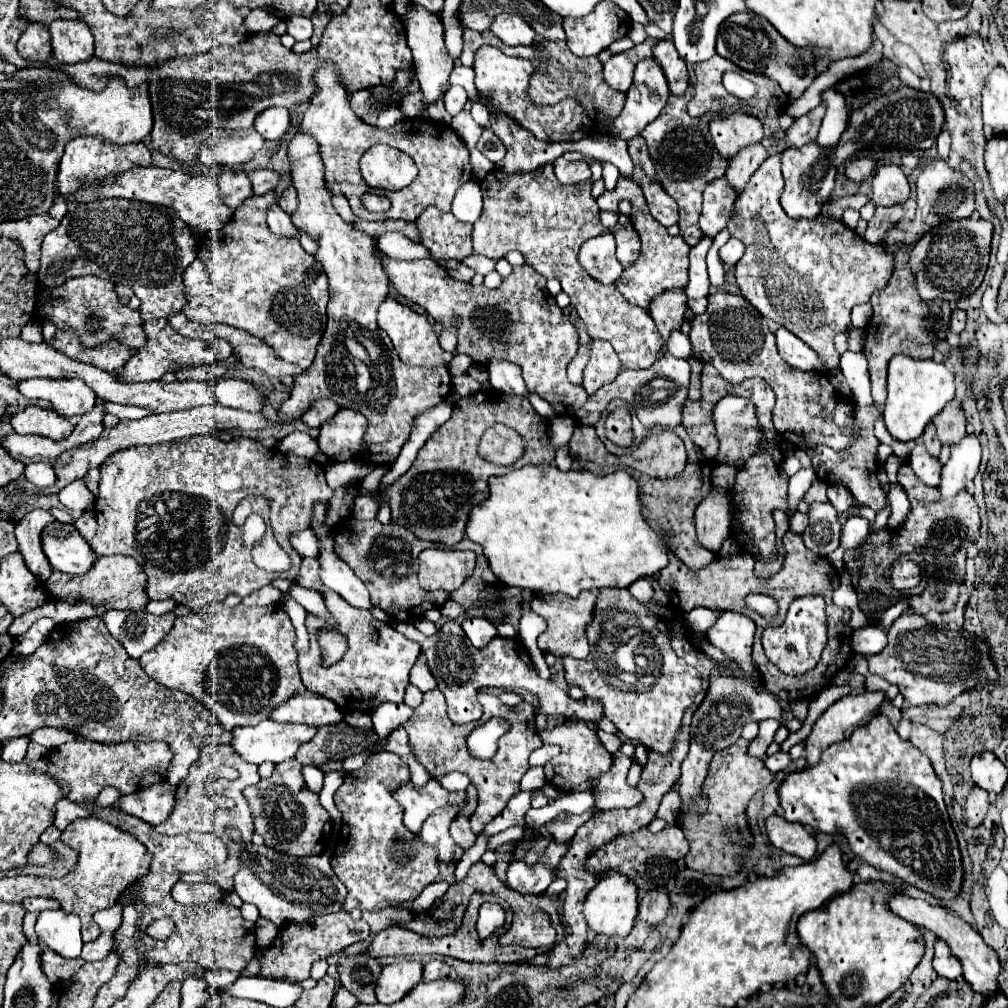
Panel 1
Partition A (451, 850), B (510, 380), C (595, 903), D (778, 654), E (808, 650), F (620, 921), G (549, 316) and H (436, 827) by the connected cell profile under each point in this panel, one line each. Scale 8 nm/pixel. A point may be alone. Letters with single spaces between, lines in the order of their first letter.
A H
B
C F
D E
G

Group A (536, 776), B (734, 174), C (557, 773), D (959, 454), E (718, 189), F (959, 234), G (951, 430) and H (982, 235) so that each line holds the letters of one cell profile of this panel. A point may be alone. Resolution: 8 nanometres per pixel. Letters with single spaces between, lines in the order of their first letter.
A
B
C
D
E
F H
G

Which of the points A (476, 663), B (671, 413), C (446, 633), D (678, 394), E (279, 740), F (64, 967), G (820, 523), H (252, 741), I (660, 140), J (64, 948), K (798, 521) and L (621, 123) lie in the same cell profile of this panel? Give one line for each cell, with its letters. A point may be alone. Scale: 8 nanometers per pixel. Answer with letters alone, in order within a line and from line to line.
A C
B D
E H
F
G
I
J
K
L

